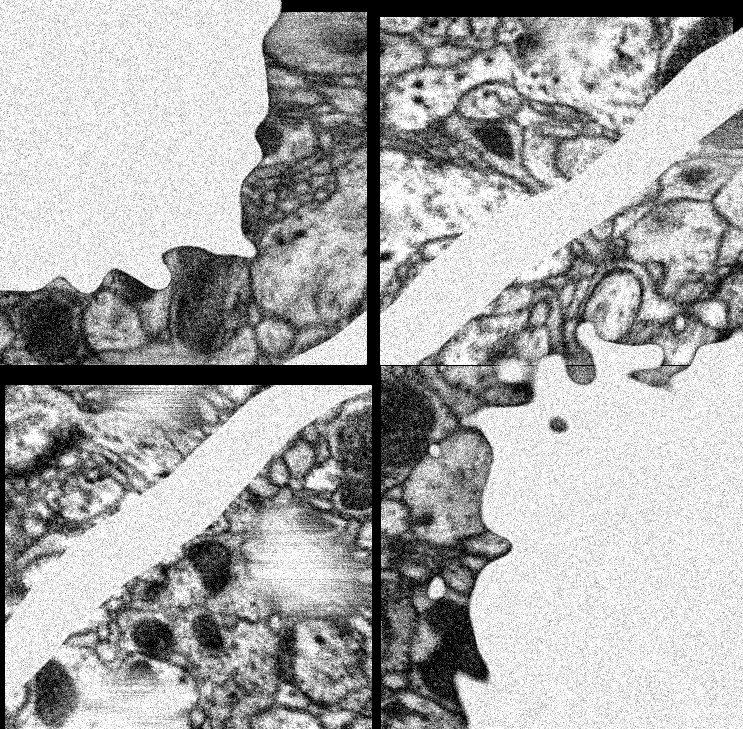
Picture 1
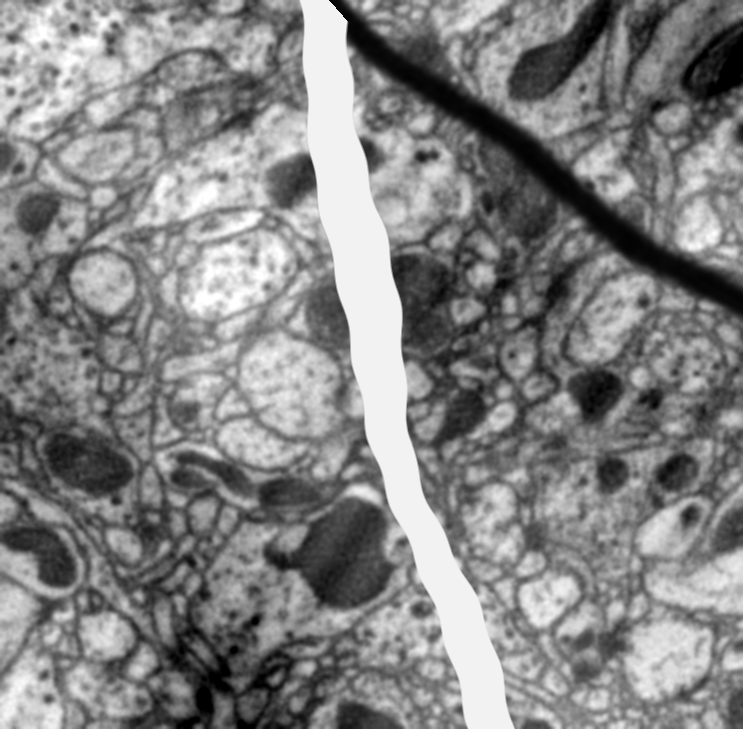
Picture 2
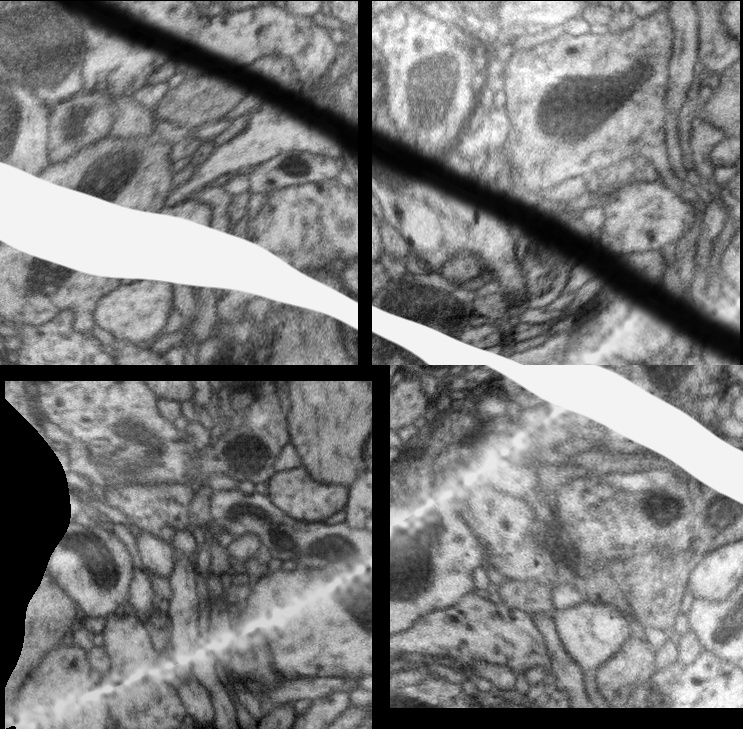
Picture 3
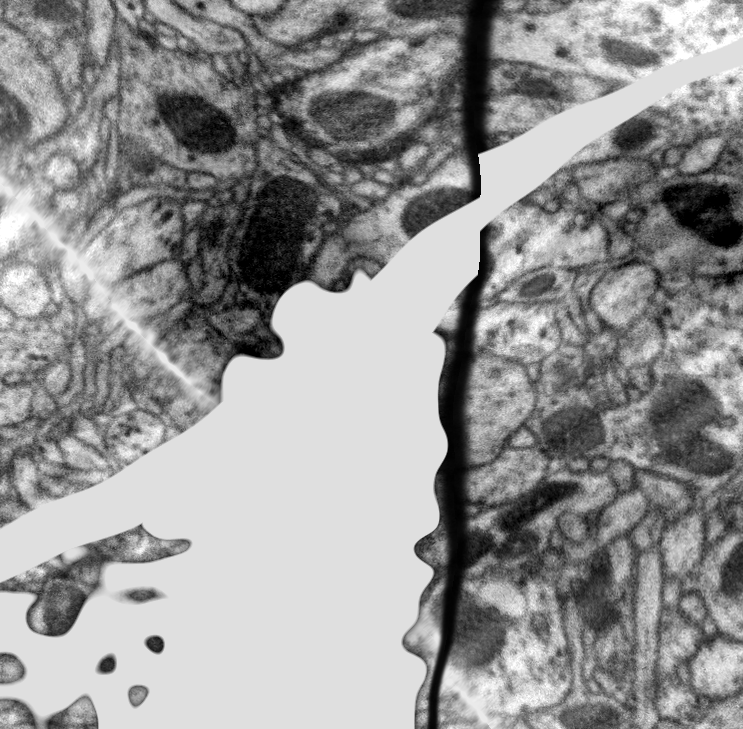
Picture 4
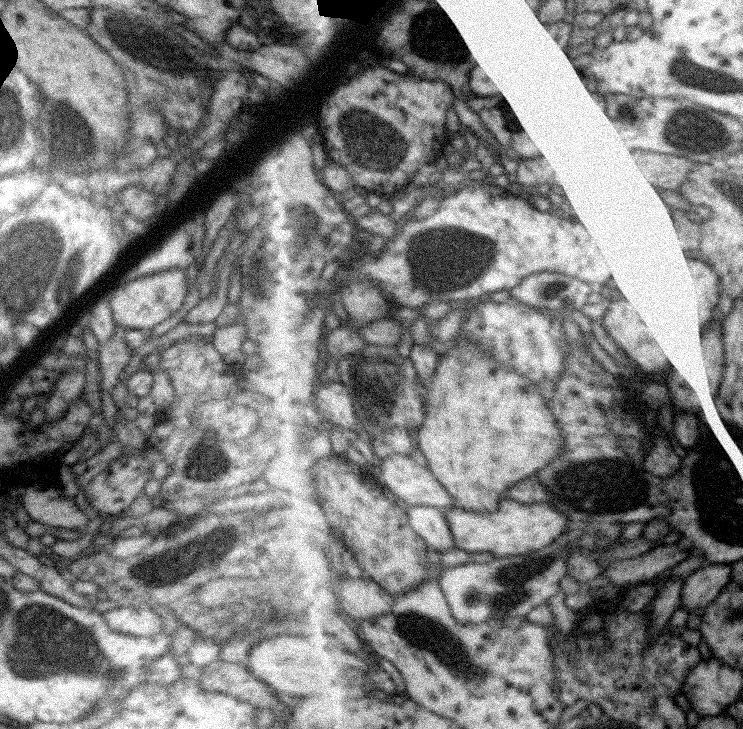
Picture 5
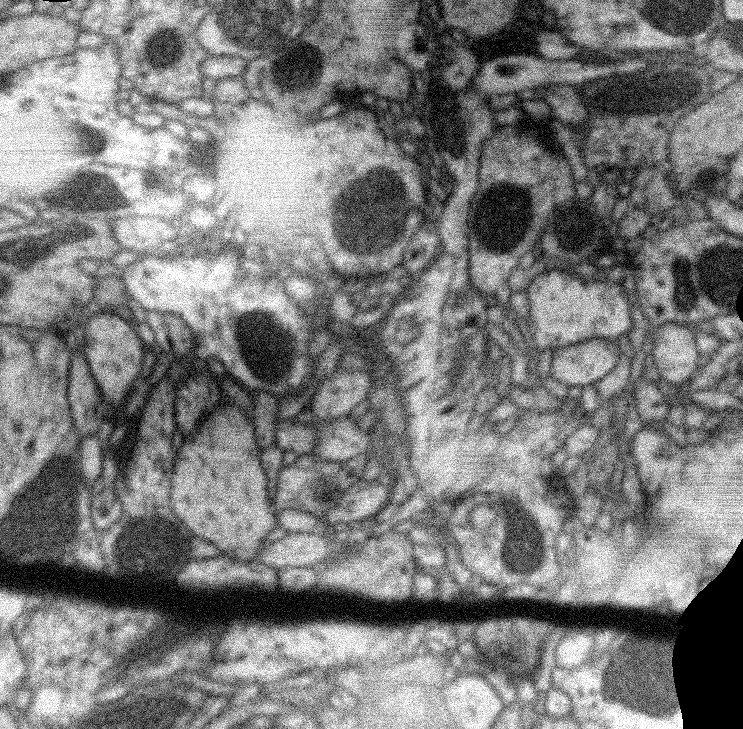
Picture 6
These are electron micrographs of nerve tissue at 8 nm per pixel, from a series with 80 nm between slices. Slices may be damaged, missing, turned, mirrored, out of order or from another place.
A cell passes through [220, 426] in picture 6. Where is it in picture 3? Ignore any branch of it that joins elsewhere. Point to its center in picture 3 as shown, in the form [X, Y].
[335, 425]

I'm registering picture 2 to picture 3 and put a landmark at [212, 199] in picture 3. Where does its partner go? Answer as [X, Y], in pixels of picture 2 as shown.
[138, 253]

